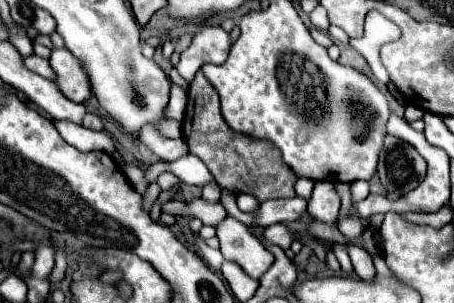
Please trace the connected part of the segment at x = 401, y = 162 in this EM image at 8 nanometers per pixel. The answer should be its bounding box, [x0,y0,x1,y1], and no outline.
[379,135,425,195]

